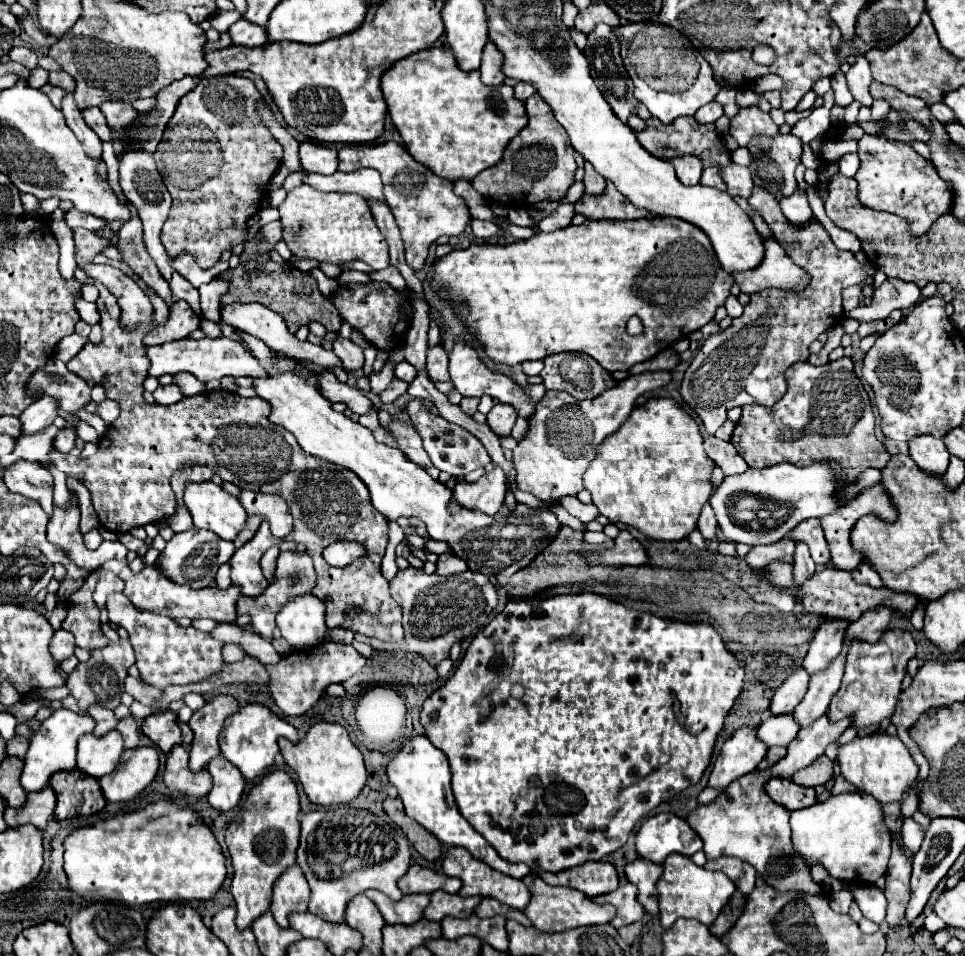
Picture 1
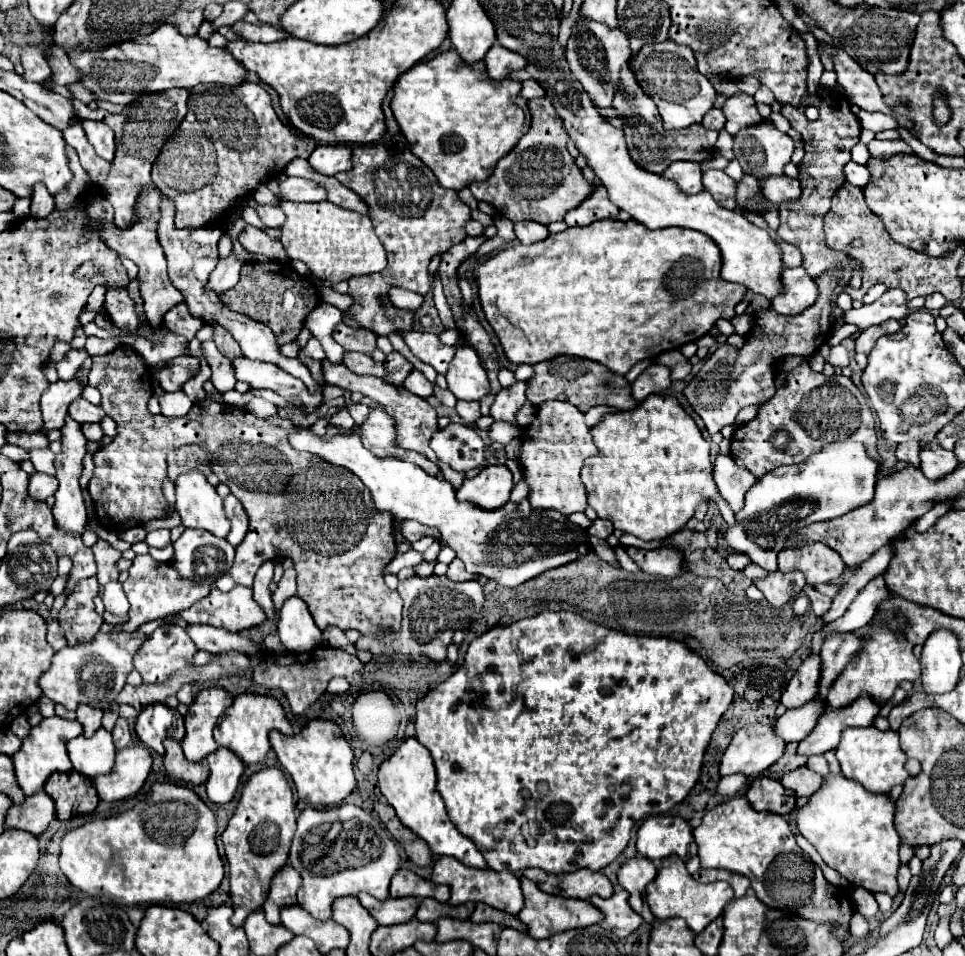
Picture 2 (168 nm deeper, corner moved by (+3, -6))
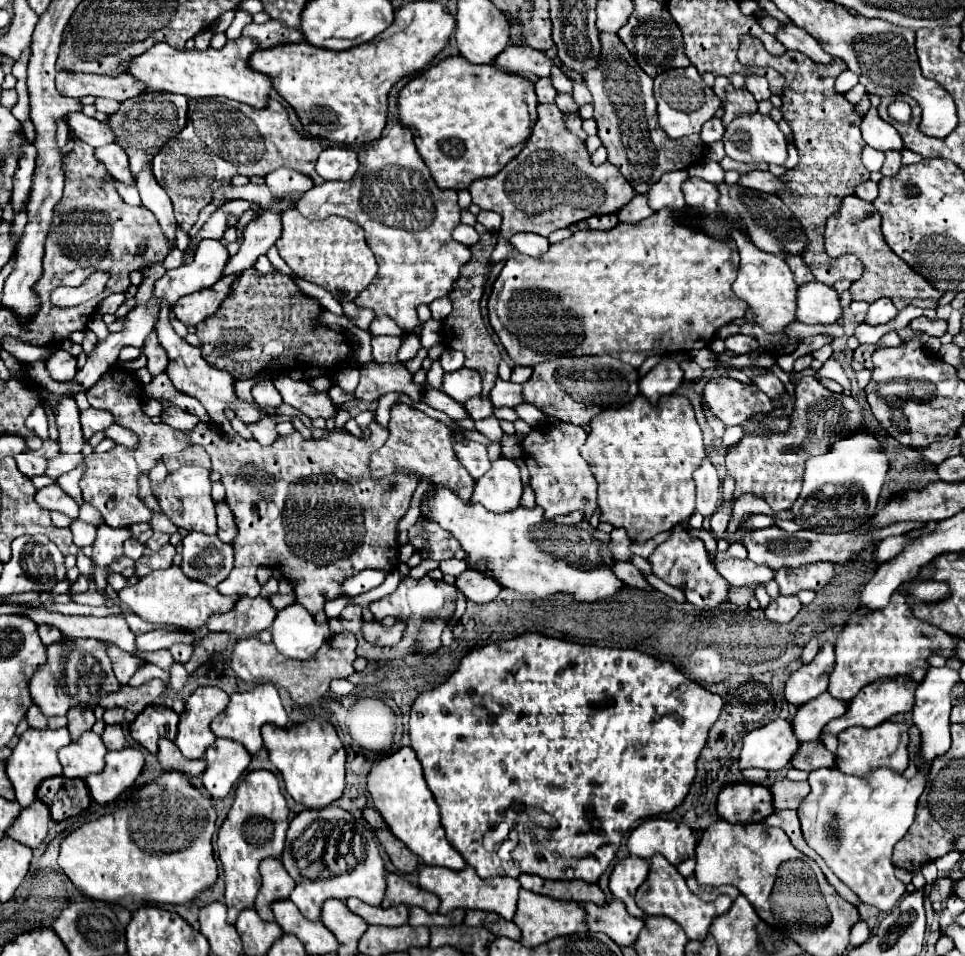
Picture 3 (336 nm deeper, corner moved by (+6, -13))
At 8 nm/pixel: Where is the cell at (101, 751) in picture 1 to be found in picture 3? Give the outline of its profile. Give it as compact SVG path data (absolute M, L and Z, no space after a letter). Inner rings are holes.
M93 731L83 733L77 741L59 751L59 763L63 765L65 777L85 779L91 773L101 773L105 765L105 745Z

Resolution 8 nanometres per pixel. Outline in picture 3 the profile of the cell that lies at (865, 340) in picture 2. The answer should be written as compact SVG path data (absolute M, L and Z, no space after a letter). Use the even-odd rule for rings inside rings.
M877 343L877 345L859 345L859 349L853 353L853 359L859 361L863 367L871 369L871 355L877 347L881 347L883 343Z

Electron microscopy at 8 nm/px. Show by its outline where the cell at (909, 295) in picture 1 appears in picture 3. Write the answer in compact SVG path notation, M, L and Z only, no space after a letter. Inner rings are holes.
M877 299L877 303L871 303L869 313L865 317L865 323L869 325L883 325L889 323L897 315L897 307L889 299Z

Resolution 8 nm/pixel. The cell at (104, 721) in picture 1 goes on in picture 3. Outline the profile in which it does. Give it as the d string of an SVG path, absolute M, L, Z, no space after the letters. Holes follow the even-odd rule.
M73 707L73 709L69 709L67 719L69 719L67 729L69 729L73 741L77 741L81 737L81 733L89 731L93 727L93 723L95 723L95 715L93 715L91 707L85 707L85 709Z

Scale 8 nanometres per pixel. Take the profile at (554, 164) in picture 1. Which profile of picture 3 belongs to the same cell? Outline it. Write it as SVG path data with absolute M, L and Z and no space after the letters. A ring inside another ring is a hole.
M539 105L539 119L531 131L523 151L509 161L501 173L473 181L469 193L473 203L481 209L497 211L503 217L501 237L511 239L515 233L537 233L547 237L549 233L569 227L585 217L617 213L635 195L633 187L611 163L593 165L585 143L567 131L563 113L557 105Z

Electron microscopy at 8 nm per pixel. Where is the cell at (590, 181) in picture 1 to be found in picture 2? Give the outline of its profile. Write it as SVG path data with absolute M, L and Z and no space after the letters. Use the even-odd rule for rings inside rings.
M594 186L590 196L584 202L580 202L580 206L572 208L564 220L568 226L588 226L602 218L616 218L616 214L618 206L614 206L608 200L604 186Z

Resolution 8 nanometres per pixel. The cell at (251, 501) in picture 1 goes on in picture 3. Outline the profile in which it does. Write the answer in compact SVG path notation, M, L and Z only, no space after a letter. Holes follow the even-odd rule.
M217 503L215 505L217 509L217 537L225 543L231 543L233 537L235 537L235 519L233 519L233 513L231 509L227 507L227 503Z

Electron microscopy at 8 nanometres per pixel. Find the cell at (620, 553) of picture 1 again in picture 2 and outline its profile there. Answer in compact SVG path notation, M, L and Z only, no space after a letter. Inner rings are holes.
M672 546L658 548L658 550L628 548L628 554L638 564L638 568L646 574L660 574L660 576L674 578L682 570L682 558Z

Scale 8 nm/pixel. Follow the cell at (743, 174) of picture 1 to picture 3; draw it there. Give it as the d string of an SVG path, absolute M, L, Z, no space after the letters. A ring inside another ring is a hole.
M689 177L683 187L681 187L683 195L685 195L685 201L689 207L701 207L705 209L705 213L713 215L719 211L719 205L717 205L717 199L719 199L719 191L713 183L707 183L703 179L695 179L695 177Z

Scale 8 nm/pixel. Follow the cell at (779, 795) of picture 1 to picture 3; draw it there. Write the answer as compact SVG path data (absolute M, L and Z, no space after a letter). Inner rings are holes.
M749 781L733 783L717 795L717 815L729 823L759 823L773 813L771 791Z

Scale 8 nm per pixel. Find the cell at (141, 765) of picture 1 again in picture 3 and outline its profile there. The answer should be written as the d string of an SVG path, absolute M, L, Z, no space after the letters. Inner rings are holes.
M139 749L109 751L105 757L105 769L89 775L85 783L97 803L109 803L117 799L127 787L133 785L143 769L143 753Z

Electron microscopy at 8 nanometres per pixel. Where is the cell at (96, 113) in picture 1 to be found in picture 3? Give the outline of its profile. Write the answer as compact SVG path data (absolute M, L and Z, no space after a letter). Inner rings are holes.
M117 143L95 149L95 155L117 181L121 181L125 185L135 185L135 177L129 169L129 157Z

